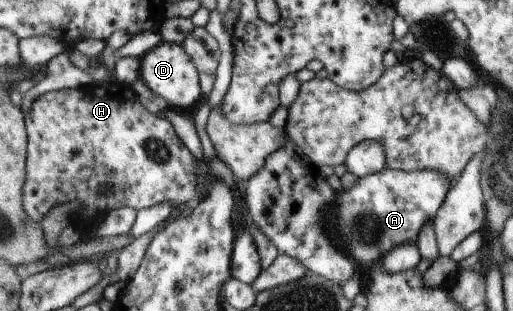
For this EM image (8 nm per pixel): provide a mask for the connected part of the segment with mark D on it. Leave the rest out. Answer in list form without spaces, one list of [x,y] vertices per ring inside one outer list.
[[[162,43],[141,58],[140,79],[154,93],[178,110],[198,107],[204,100],[198,66],[179,44]]]

